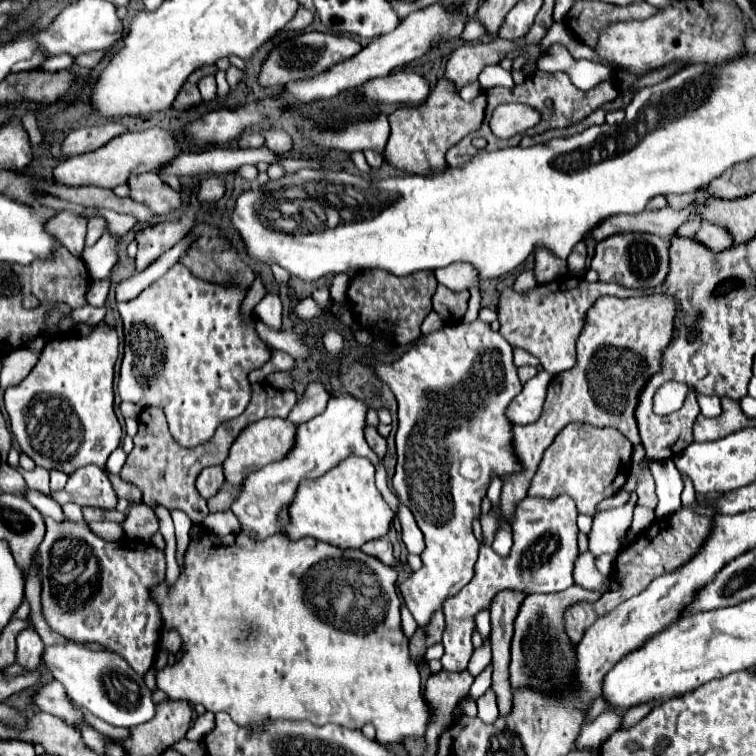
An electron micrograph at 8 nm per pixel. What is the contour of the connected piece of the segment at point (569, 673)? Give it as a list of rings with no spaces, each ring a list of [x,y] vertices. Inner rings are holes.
[[[572,586],[556,594],[536,594],[524,598],[520,614],[514,622],[512,638],[512,662],[510,662],[510,682],[514,690],[530,688],[540,694],[562,694],[570,692],[576,674],[576,644],[568,638],[564,630],[564,612],[578,602],[596,602],[602,596],[600,590],[586,590],[582,586]]]

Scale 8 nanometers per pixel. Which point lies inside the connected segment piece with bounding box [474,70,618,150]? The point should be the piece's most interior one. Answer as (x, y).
(569, 105)

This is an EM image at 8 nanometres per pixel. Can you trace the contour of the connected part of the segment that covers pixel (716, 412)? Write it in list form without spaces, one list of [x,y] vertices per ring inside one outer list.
[[[700,396],[700,410],[708,418],[716,418],[722,414],[720,398],[718,396]]]

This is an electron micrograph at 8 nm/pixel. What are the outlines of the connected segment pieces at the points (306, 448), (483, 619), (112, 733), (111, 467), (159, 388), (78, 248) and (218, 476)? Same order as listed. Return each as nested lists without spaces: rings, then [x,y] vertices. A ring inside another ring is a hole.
[[[342,394],[342,396],[330,398],[330,402],[328,402],[328,406],[322,414],[300,424],[298,432],[296,432],[296,446],[288,454],[288,458],[284,458],[282,462],[276,462],[276,464],[268,464],[260,470],[252,472],[248,476],[248,480],[242,484],[240,496],[232,504],[232,512],[236,514],[238,522],[240,522],[240,534],[246,534],[252,540],[266,540],[268,536],[276,534],[278,532],[276,516],[278,516],[280,508],[288,506],[294,500],[294,494],[296,494],[300,480],[304,480],[304,478],[314,480],[314,478],[322,476],[324,472],[334,468],[340,460],[344,460],[346,456],[352,456],[352,450],[358,450],[360,456],[366,456],[366,458],[372,460],[376,469],[375,484],[382,493],[384,500],[396,512],[398,510],[398,498],[389,489],[388,481],[386,481],[386,468],[364,440],[366,412],[368,410],[370,410],[370,404],[366,400],[360,400],[360,398],[350,396],[350,394]]]
[[[484,610],[476,616],[476,626],[478,626],[478,632],[482,634],[482,640],[486,640],[490,634],[490,612],[488,610]]]
[[[76,703],[72,704],[74,707],[79,709],[83,713],[85,720],[100,733],[107,735],[113,739],[119,740],[124,740],[129,736],[129,730],[127,728],[114,727],[106,723],[105,721],[102,721],[102,719],[94,716],[87,709],[78,706],[78,704]]]
[[[116,448],[116,450],[110,454],[108,462],[106,462],[106,472],[108,472],[108,474],[114,474],[114,476],[120,474],[120,470],[122,470],[126,458],[127,455],[124,454],[124,450],[122,450],[122,448]]]
[[[174,264],[138,298],[118,304],[126,338],[118,394],[142,408],[162,408],[174,440],[186,448],[208,442],[222,422],[246,410],[248,372],[270,358],[270,348],[254,330],[256,318],[244,322],[240,316],[244,296],[238,286],[196,280],[184,264]]]
[[[58,212],[56,220],[52,220],[52,224],[48,224],[48,228],[52,228],[52,232],[56,232],[56,238],[76,256],[82,256],[84,250],[84,236],[86,236],[86,218],[80,218],[72,212]]]
[[[210,466],[210,468],[204,468],[196,480],[196,488],[200,492],[200,496],[204,500],[212,498],[224,484],[224,474],[222,474],[222,468],[220,466]]]

